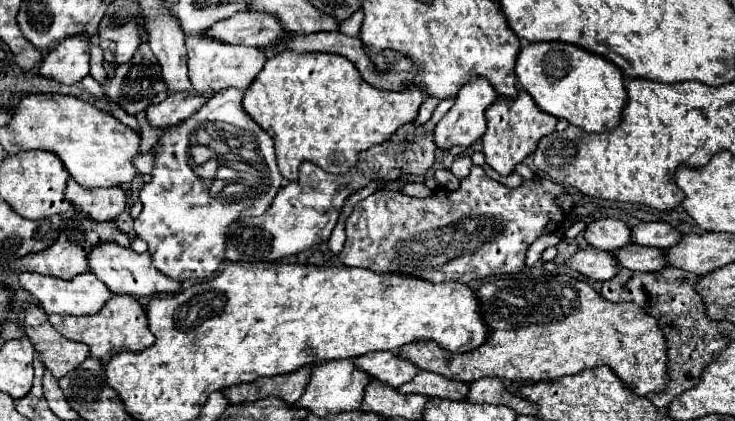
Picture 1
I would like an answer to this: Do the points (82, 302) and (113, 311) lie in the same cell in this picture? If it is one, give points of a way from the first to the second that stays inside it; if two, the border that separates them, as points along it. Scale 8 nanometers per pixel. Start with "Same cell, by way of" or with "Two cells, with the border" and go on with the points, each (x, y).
Two cells, with the border (47, 316), (52, 314), (91, 316), (99, 313), (99, 311), (101, 311), (101, 309), (111, 300), (111, 297), (113, 297), (114, 294)

